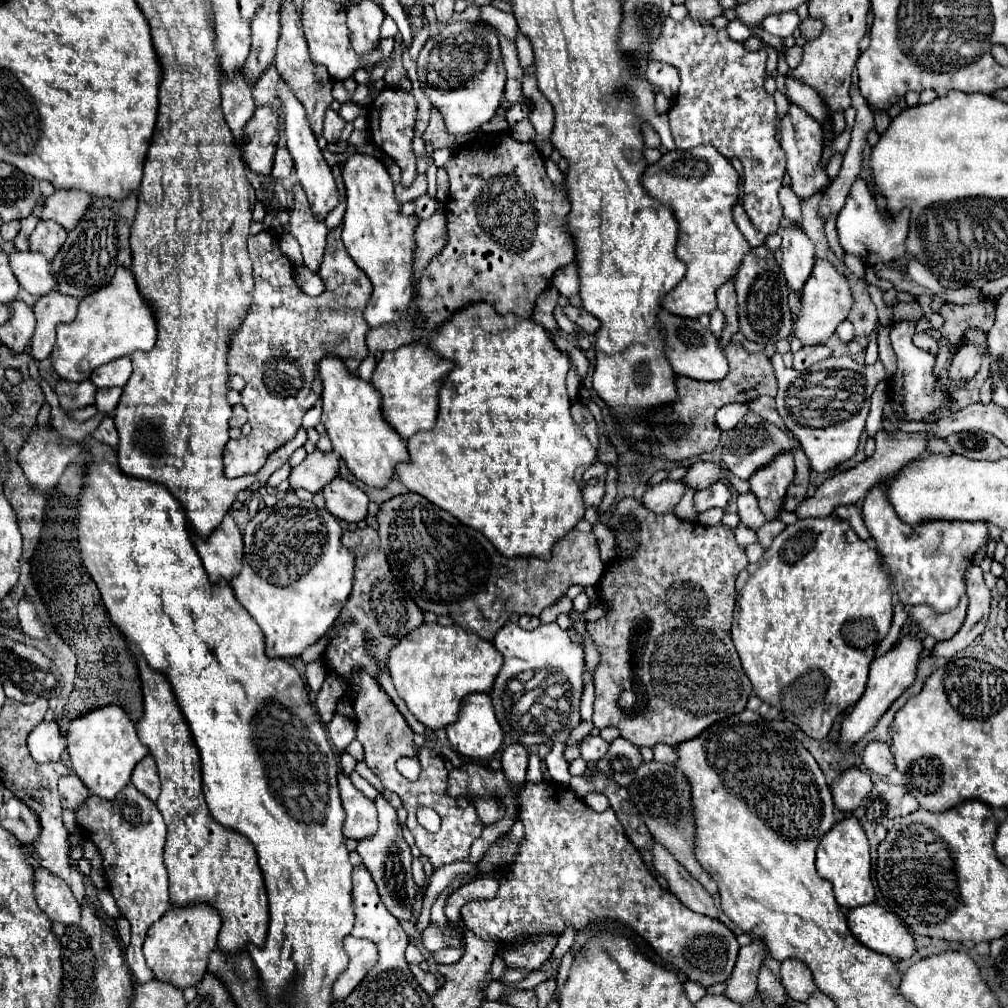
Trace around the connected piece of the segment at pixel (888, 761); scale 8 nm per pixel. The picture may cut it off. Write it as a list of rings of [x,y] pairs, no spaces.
[[[878,741],[868,743],[862,761],[866,769],[876,775],[888,775],[894,769],[894,757],[888,743],[878,743]]]

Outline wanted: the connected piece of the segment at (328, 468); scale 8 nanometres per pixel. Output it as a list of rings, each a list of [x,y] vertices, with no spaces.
[[[314,451],[310,453],[298,467],[292,469],[288,483],[290,489],[306,489],[310,493],[318,493],[326,483],[330,483],[338,473],[338,457],[334,453]]]

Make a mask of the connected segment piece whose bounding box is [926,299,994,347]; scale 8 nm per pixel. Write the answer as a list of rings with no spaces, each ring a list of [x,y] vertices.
[[[984,299],[978,305],[942,305],[938,311],[944,317],[944,325],[940,329],[926,331],[938,343],[942,339],[948,341],[948,347],[958,347],[964,343],[966,331],[980,329],[984,333],[990,331],[994,323],[994,303],[992,299]]]

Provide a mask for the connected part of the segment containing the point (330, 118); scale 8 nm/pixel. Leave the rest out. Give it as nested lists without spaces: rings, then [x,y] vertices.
[[[328,109],[326,111],[326,117],[324,117],[324,137],[326,137],[326,141],[328,143],[336,143],[338,141],[338,137],[340,137],[340,133],[342,133],[342,129],[344,129],[344,121],[342,121],[342,117],[336,113],[336,111],[332,111],[332,109]]]

